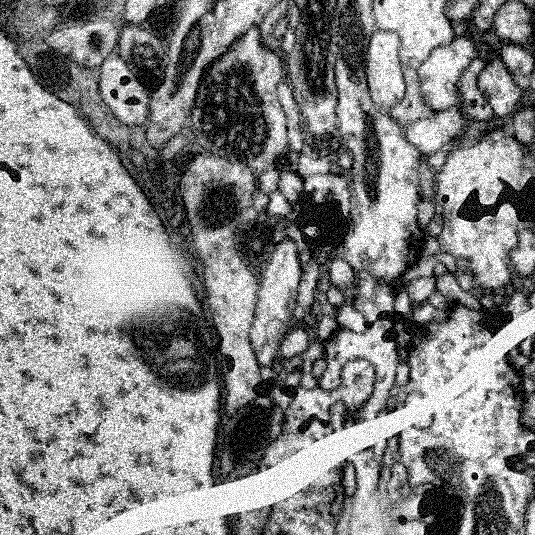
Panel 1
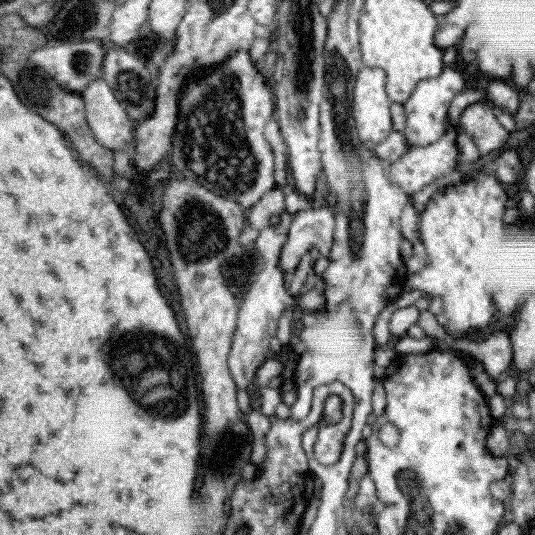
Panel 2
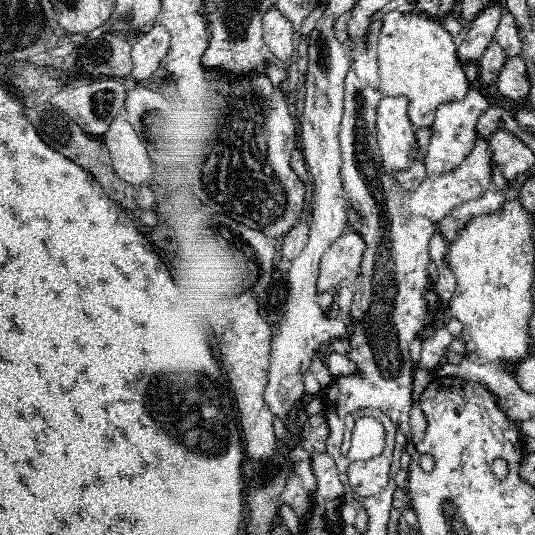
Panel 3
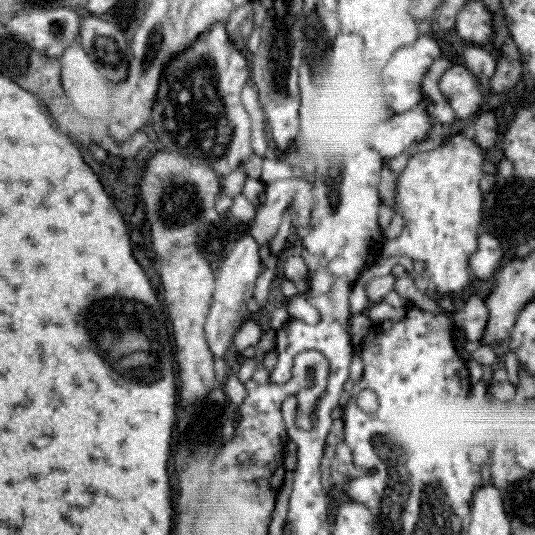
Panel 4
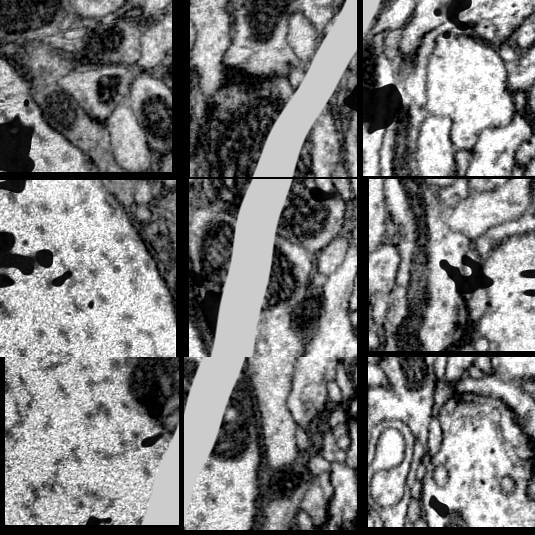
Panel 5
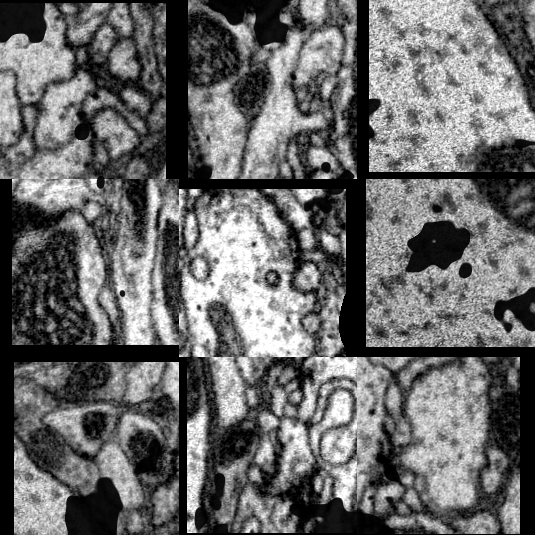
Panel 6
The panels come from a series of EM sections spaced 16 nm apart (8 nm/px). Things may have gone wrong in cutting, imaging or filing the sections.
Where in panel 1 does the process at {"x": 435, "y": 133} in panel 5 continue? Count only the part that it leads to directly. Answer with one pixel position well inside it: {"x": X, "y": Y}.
{"x": 384, "y": 72}

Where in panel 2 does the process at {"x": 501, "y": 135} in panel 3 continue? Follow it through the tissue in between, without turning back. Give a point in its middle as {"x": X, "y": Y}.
{"x": 479, "y": 121}

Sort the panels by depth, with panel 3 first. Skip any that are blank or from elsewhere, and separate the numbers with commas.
3, 5, 6, 2, 4, 1

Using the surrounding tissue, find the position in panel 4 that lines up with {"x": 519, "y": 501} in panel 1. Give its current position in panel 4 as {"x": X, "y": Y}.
{"x": 464, "y": 489}

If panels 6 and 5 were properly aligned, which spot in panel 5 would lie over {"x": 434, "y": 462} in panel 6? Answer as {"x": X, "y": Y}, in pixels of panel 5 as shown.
{"x": 509, "y": 330}

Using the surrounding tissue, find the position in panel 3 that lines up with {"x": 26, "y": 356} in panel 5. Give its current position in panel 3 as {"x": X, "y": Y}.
{"x": 42, "y": 370}

